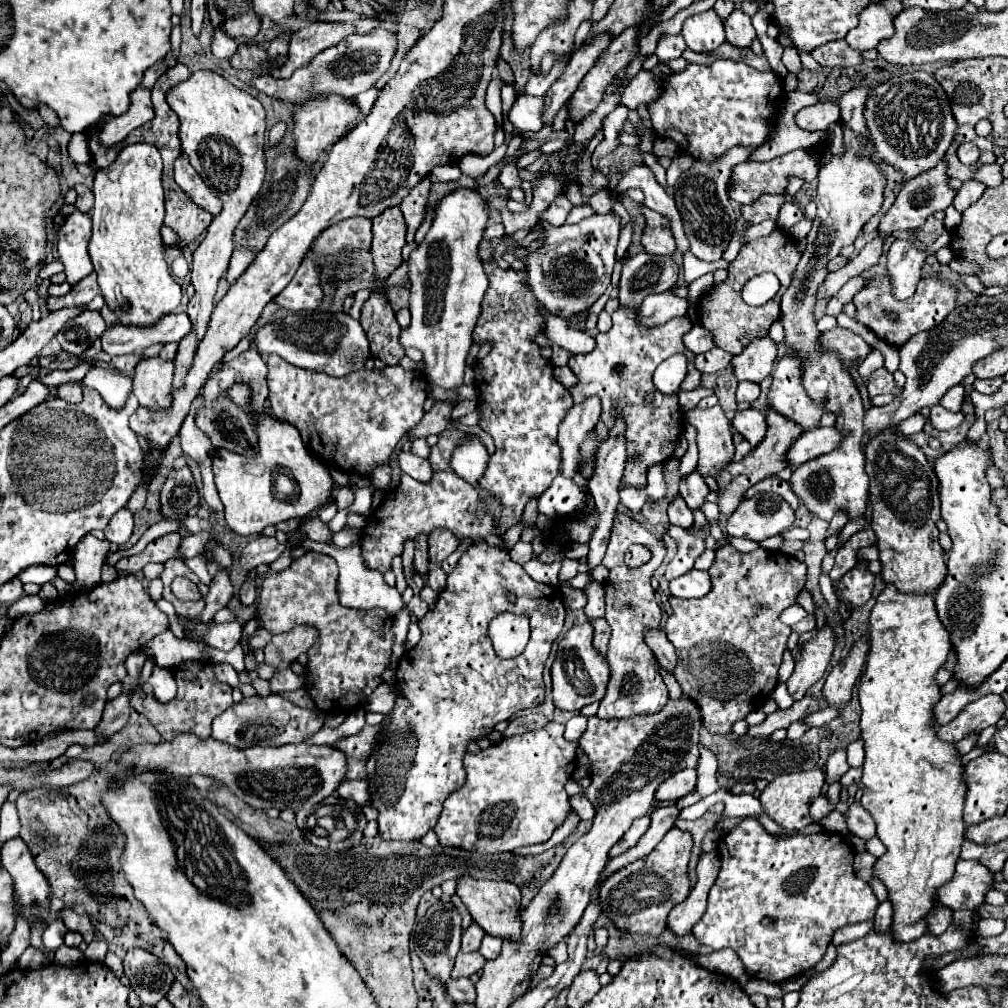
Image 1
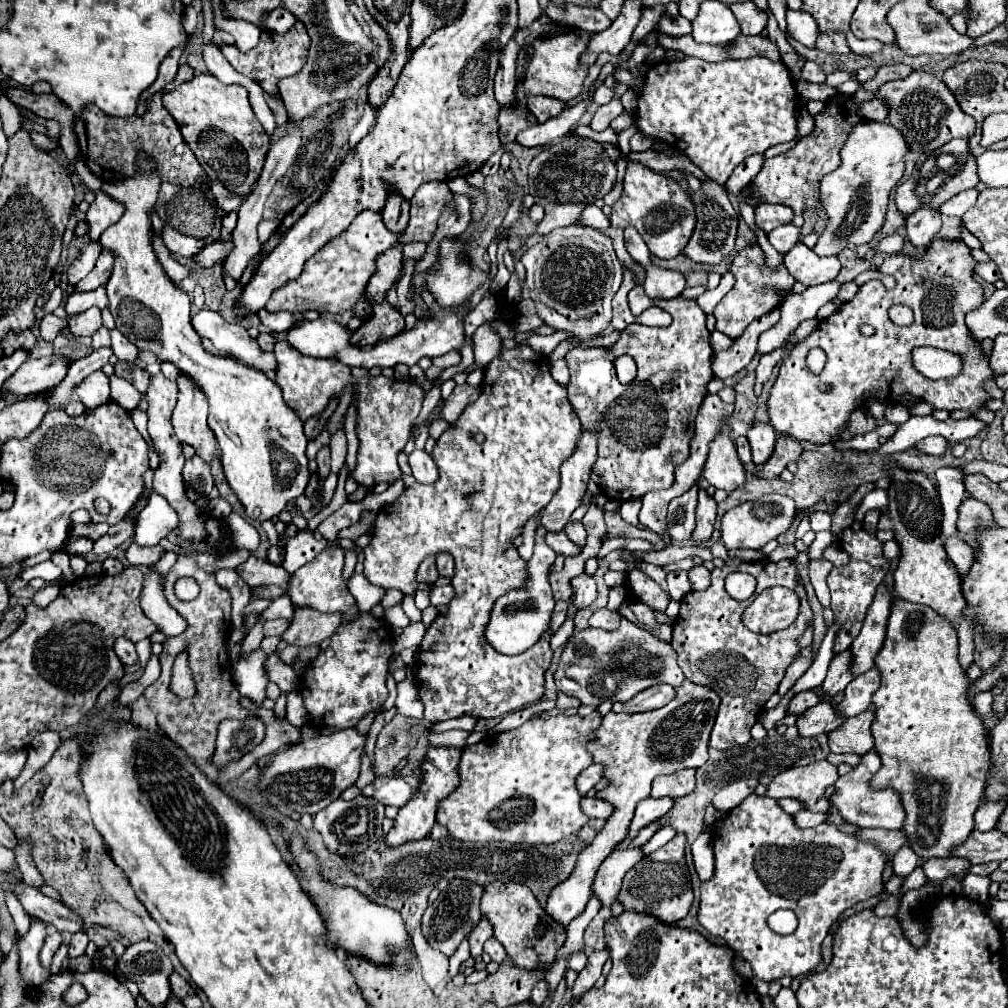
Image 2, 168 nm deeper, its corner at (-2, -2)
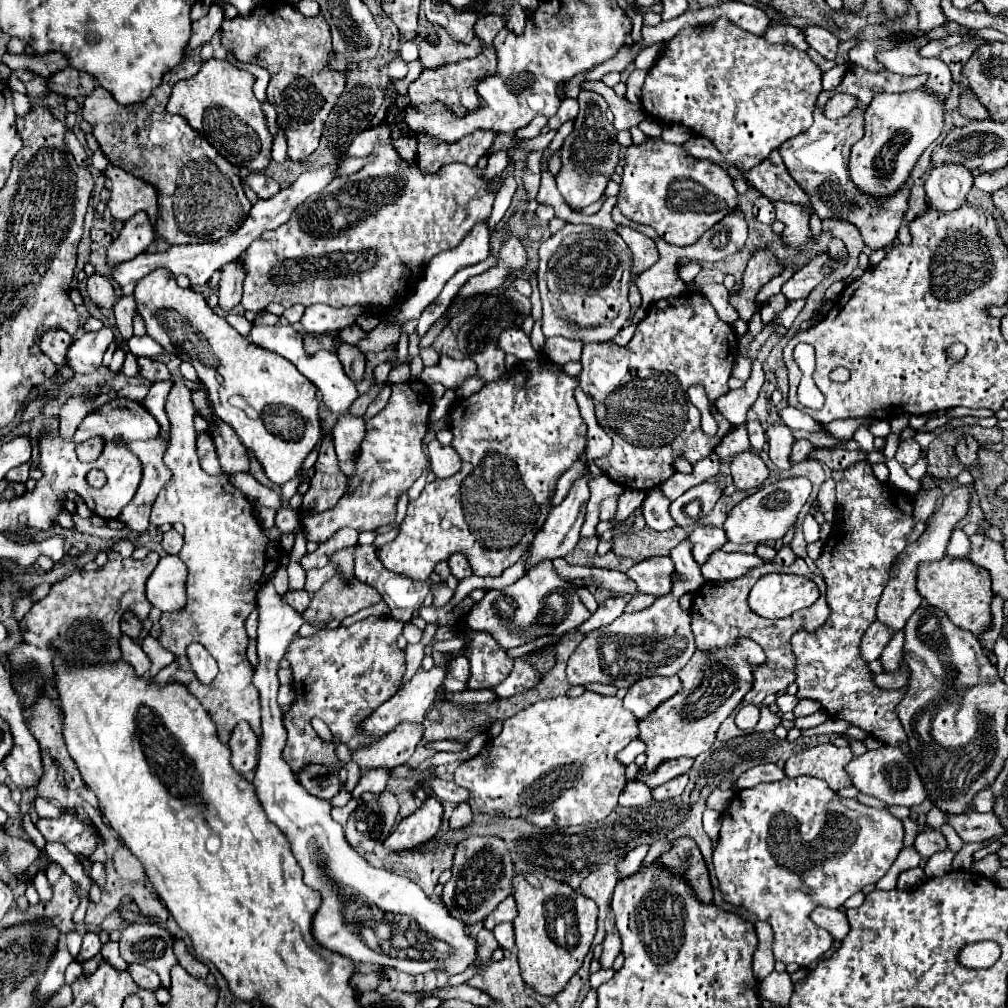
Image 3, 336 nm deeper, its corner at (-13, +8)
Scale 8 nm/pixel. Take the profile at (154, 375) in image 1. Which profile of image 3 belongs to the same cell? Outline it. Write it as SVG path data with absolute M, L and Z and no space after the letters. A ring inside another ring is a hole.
M176 376L164 406L170 420L170 442L164 452L164 464L172 470L172 478L158 494L150 514L150 523L156 527L171 520L180 520L184 524L184 546L178 556L188 566L186 608L174 614L162 614L160 620L160 644L168 648L176 660L158 672L154 682L158 686L168 682L186 686L214 720L218 740L226 744L228 732L232 732L240 720L246 720L260 736L258 690L252 686L254 668L246 658L248 634L244 630L244 620L256 604L258 588L272 578L278 568L278 534L282 532L278 528L260 528L254 516L254 504L250 504L242 492L228 482L226 474L204 474L196 454L196 408L190 396L192 392L186 388L184 378ZM190 642L202 642L220 668L216 680L208 686L200 684L188 666L186 646Z

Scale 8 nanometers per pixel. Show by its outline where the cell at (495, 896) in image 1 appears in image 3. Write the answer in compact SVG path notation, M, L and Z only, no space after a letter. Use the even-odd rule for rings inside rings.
M540 872L516 874L512 878L512 896L514 896L516 906L518 906L518 916L514 918L514 932L516 932L516 948L518 948L522 978L536 992L546 994L546 996L554 996L576 974L576 970L582 966L584 956L588 954L594 932L596 932L598 908L596 908L594 900L578 896L570 886L566 886L562 882L554 882Z

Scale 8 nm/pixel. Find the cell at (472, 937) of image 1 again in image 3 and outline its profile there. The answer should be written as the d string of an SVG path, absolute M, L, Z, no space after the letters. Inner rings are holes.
M508 896L500 906L498 910L494 910L494 914L490 914L486 920L484 920L484 928L492 930L494 926L502 924L502 922L512 922L516 918L516 904L514 904L514 898Z

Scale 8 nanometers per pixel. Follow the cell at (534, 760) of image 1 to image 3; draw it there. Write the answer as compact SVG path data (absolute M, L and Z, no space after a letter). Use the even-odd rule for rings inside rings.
M584 692L580 698L570 698L570 696L558 696L558 698L550 698L550 700L540 700L532 706L528 706L526 710L518 712L516 716L504 720L504 726L502 726L502 732L490 740L486 740L484 748L470 760L462 762L456 772L454 772L454 784L468 790L470 798L468 798L468 804L472 808L474 814L490 814L490 816L502 816L502 818L522 818L538 828L546 828L546 826L558 826L558 828L564 828L564 826L578 826L578 824L590 824L590 822L598 822L598 820L604 820L616 806L618 806L618 794L622 792L622 788L626 786L626 780L624 780L624 770L626 766L618 764L614 758L616 754L628 746L632 740L636 740L638 736L638 726L636 726L636 716L630 714L630 710L626 710L622 706L622 700L616 698L616 696L600 696L600 694L594 694L594 692Z

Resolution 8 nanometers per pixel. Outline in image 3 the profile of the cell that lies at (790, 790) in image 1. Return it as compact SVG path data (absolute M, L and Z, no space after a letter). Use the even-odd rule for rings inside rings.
M822 744L790 756L786 760L784 774L788 778L814 776L826 780L830 790L838 792L840 788L850 786L850 778L844 772L844 768L852 758L854 756L850 748L836 748L834 744Z

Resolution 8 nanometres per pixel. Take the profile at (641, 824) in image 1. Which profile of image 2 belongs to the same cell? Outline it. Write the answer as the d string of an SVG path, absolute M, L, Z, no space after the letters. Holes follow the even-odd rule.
M669 796L665 798L647 798L647 800L641 800L637 804L637 810L635 810L635 818L629 826L629 836L637 836L637 832L647 826L649 822L653 822L655 818L663 816L665 812L669 812L673 808L673 800Z

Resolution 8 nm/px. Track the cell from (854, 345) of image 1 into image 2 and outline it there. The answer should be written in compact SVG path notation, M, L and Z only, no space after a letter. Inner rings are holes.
M951 238L931 240L931 244L925 248L925 256L921 256L921 258L911 258L905 254L893 254L893 256L885 258L879 272L893 276L895 288L887 290L881 284L881 280L865 282L859 288L859 292L853 296L853 300L845 302L827 320L821 320L819 326L807 336L807 340L799 342L789 352L789 356L785 356L785 360L781 362L781 368L779 368L779 376L771 388L769 402L767 402L771 426L779 434L791 434L797 440L825 444L825 442L831 442L831 436L835 436L835 432L839 432L839 428L843 428L843 424L847 424L847 420L851 420L851 412L855 412L859 408L859 402L861 404L881 402L883 406L891 406L891 404L899 404L899 398L903 394L911 394L917 400L929 402L933 408L941 408L941 410L949 410L949 412L967 410L969 414L975 414L977 410L985 410L987 408L985 404L991 400L991 396L985 392L985 382L989 378L993 378L993 372L989 368L989 356L983 354L981 342L977 342L971 336L971 332L965 324L967 312L979 308L979 304L983 304L983 300L985 300L983 286L975 280L975 266L977 266L977 260L971 256L969 246L963 240L951 240ZM891 304L909 306L913 310L913 324L907 328L891 328L891 318L887 314ZM861 324L871 324L875 328L875 334L869 338L861 336L861 332L859 332ZM811 346L819 346L827 352L827 364L821 374L811 374L807 370L805 358L807 358L807 352L811 350ZM919 346L935 346L935 348L955 352L963 360L961 372L955 378L947 378L947 380L927 380L927 378L919 376L919 372L915 372L915 368L911 366L911 350L915 350ZM819 382L829 382L833 388L829 392L821 392L817 388Z

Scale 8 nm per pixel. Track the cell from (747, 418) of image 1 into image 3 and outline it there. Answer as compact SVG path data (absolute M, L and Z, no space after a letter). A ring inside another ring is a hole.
M780 424L768 426L766 436L768 436L768 446L770 446L770 460L774 462L774 466L790 468L788 454L790 454L792 444L794 444L792 430L786 428L786 426L780 426Z

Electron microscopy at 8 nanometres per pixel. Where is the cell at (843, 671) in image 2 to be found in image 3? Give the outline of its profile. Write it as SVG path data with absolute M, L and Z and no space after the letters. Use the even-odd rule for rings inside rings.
M872 622L870 628L866 630L864 638L862 638L862 644L860 644L862 660L868 662L868 664L874 662L874 660L882 654L884 646L888 644L890 638L892 638L892 630L888 630L888 628L886 628L884 624L880 624L880 622Z

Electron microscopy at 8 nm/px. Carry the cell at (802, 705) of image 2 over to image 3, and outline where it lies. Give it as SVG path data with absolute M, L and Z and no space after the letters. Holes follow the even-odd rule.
M800 700L798 706L794 708L794 716L808 716L808 714L818 712L818 710L822 710L822 706L818 702L814 702L814 700Z

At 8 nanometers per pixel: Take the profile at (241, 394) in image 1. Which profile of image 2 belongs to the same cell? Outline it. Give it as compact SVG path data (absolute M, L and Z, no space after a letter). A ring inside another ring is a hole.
M147 154L137 156L137 164L141 168L141 174L135 178L121 180L117 184L103 184L101 188L119 200L125 206L125 214L121 220L113 226L109 226L101 238L99 244L103 250L113 250L115 252L115 266L113 274L107 282L107 296L109 296L109 310L117 322L119 332L135 344L139 350L149 350L157 356L159 362L173 362L185 376L189 376L199 390L205 392L209 400L209 428L215 432L219 450L221 450L221 462L225 466L225 476L229 486L235 490L239 500L245 506L245 514L253 522L263 522L269 518L275 518L289 500L301 496L307 488L307 458L305 458L305 448L307 448L307 438L303 434L303 422L301 418L293 412L293 408L287 406L283 400L281 388L271 380L267 374L259 372L257 368L251 368L235 358L225 358L211 354L203 348L201 336L195 332L191 324L191 300L189 296L173 284L167 274L163 272L163 266L159 264L153 248L151 248L151 218L149 212L155 208L157 202L157 192L159 192L159 176L155 174L153 160ZM149 328L159 328L155 336L149 336Z

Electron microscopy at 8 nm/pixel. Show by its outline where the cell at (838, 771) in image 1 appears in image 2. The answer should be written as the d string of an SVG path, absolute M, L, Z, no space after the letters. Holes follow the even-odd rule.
M869 706L865 712L853 718L845 718L845 722L829 732L829 748L837 754L867 754L873 748L871 722L875 718L873 708Z

